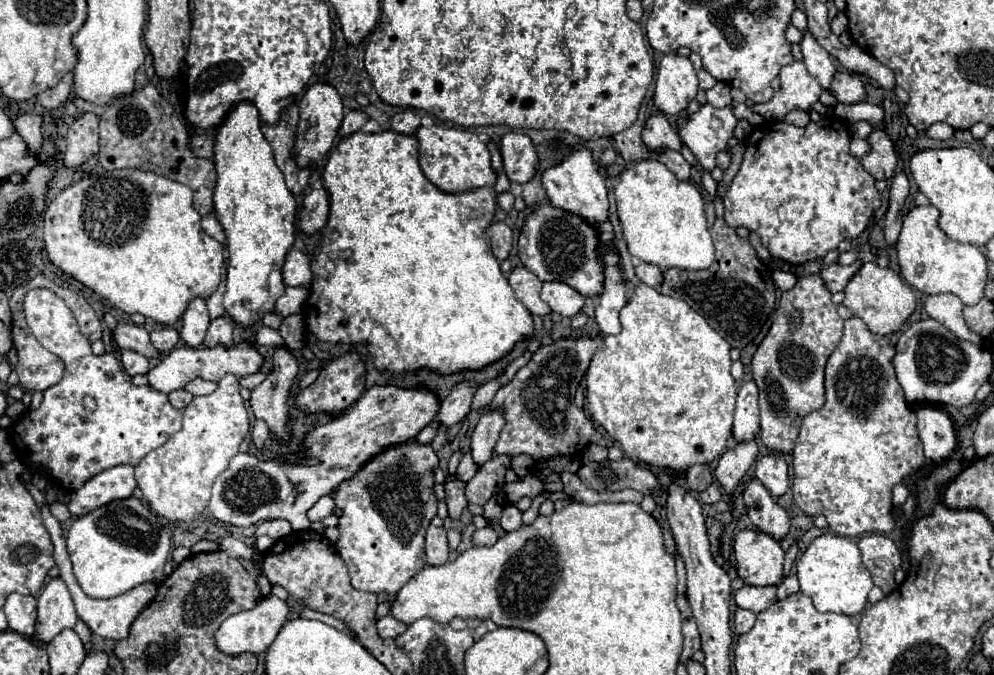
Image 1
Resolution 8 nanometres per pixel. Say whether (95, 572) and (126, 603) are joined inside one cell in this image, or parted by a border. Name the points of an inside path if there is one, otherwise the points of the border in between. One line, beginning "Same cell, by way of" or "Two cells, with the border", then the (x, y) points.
Two cells, with the border (66, 538), (66, 547), (72, 562), (73, 574), (81, 590), (89, 598), (114, 598), (146, 583), (155, 583), (158, 587)

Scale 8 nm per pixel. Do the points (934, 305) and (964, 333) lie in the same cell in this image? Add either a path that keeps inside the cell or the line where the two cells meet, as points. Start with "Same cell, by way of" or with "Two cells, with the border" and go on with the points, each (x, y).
Same cell, by way of (950, 317)

